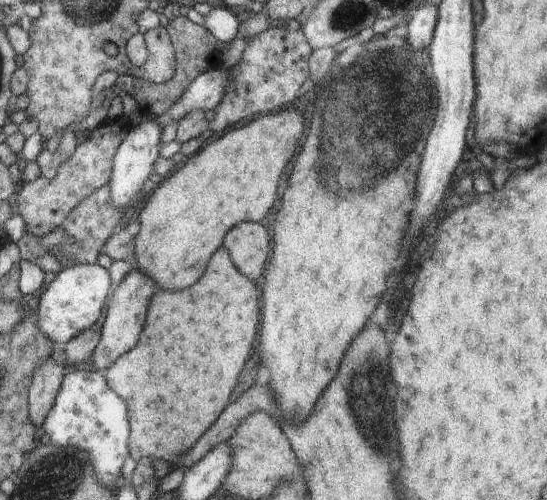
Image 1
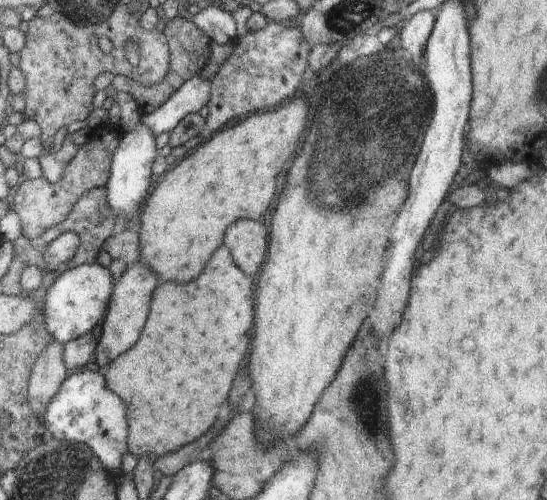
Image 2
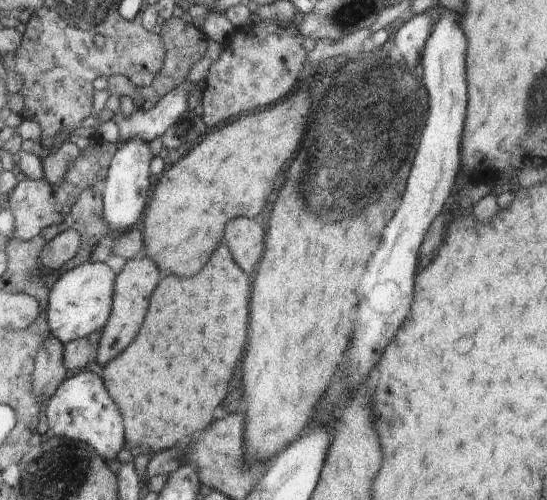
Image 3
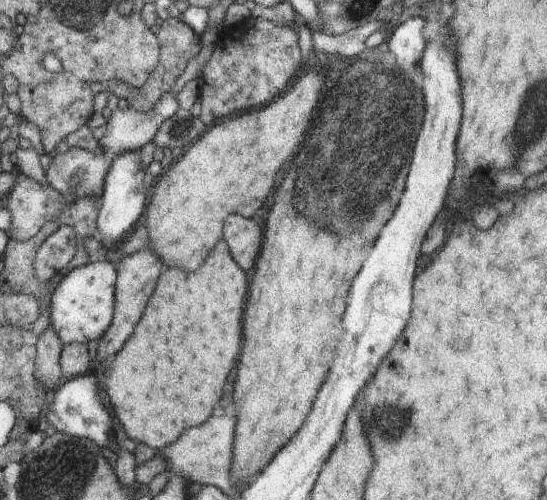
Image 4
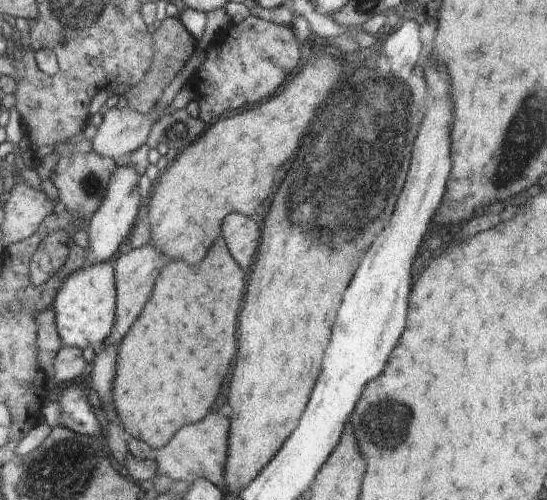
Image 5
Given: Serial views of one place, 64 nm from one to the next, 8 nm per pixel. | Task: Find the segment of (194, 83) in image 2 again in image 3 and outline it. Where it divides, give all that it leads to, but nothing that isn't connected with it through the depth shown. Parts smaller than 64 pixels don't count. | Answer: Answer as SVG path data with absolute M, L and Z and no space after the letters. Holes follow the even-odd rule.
M185 81L175 90L168 92L157 104L148 111L135 111L130 116L118 112L114 118L120 129L120 142L131 139L143 139L150 143L157 137L162 137L172 123L187 108L188 91L192 83Z

